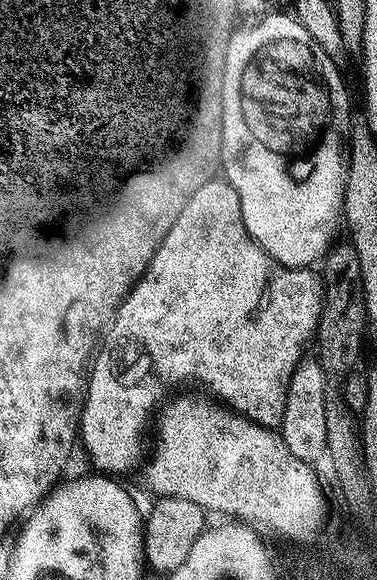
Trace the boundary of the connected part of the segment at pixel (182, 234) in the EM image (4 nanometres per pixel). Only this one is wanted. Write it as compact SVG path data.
M215 179L204 183L204 187L200 187L200 191L196 191L196 195L186 204L184 211L180 211L176 223L172 225L168 235L160 243L156 255L150 260L150 265L141 281L123 299L122 306L118 308L118 314L114 317L93 358L86 383L86 402L82 405L80 445L81 448L82 445L86 448L91 463L98 468L95 470L102 475L122 475L118 473L132 472L142 461L142 444L146 441L146 424L149 423L154 408L165 399L166 393L172 392L177 385L182 385L185 381L199 381L200 384L207 385L220 400L227 401L231 405L229 408L235 414L246 417L249 421L267 427L281 426L293 373L297 371L298 364L304 357L302 348L309 341L311 344L318 327L318 320L322 315L323 288L322 278L313 268L284 267L255 243L242 222L240 195L236 195L236 187L232 187L230 182L225 179Z

